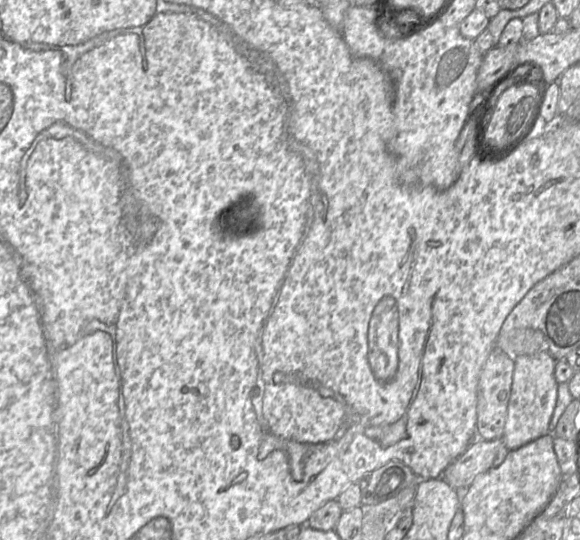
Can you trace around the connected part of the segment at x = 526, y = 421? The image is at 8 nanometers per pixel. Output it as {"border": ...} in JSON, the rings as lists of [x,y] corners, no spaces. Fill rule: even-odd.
{"border":[[[549,351],[515,358],[513,384],[502,437],[503,444],[509,451],[549,433],[549,423],[557,400],[558,383],[554,376],[555,364],[556,359]]]}

